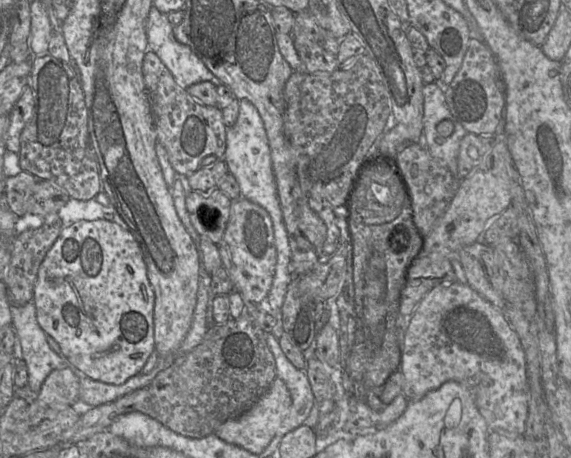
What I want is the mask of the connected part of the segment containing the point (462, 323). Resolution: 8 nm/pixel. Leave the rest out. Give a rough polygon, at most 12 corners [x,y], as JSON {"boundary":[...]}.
{"boundary":[[442,284],[409,319],[401,395],[448,381],[524,435],[524,350],[503,309]]}

